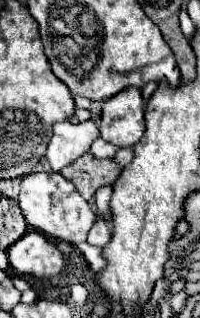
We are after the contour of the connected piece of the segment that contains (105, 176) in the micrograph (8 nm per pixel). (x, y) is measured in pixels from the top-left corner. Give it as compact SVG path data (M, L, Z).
M85 152L73 164L63 168L61 174L69 182L73 182L75 188L79 190L79 194L89 202L95 196L97 188L113 182L113 170L117 170L117 178L119 178L123 168L117 162L113 162L113 158L99 160L91 152Z

